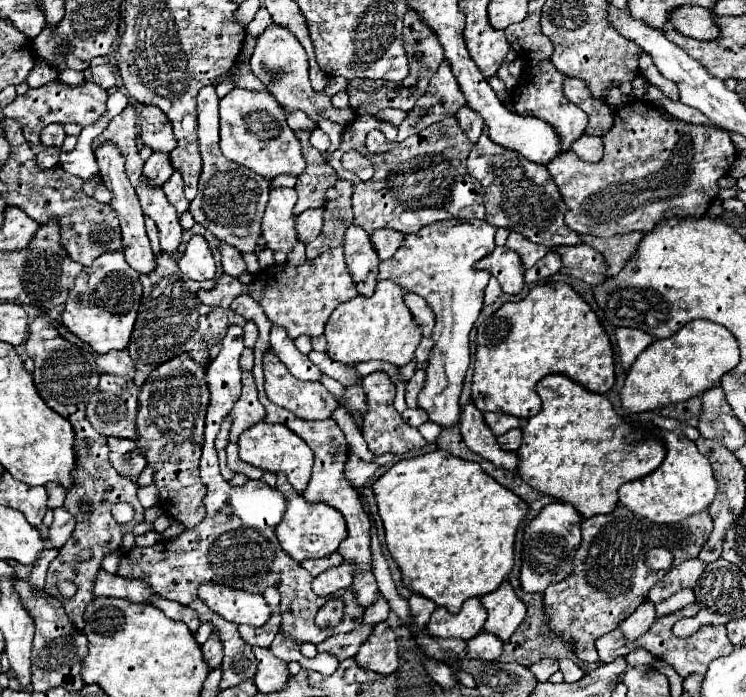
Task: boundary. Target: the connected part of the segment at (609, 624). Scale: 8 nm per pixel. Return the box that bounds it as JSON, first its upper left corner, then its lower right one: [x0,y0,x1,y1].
[544,506,712,662]

